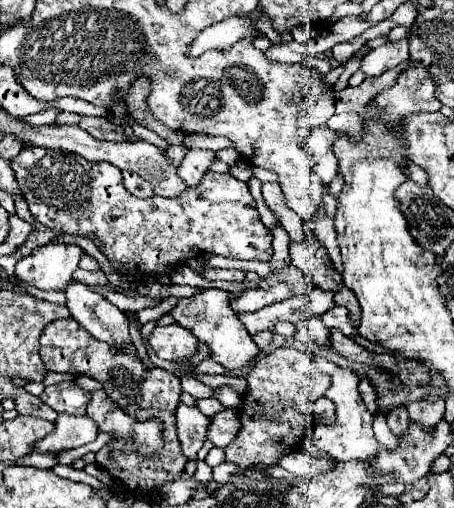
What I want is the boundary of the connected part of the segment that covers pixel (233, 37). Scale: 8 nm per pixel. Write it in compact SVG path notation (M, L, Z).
M230 16L226 20L222 20L220 24L214 24L210 28L206 28L194 42L192 42L192 50L190 56L198 56L206 50L212 48L222 48L228 50L234 42L254 36L258 32L258 28L254 26L254 20L250 20L248 16Z

